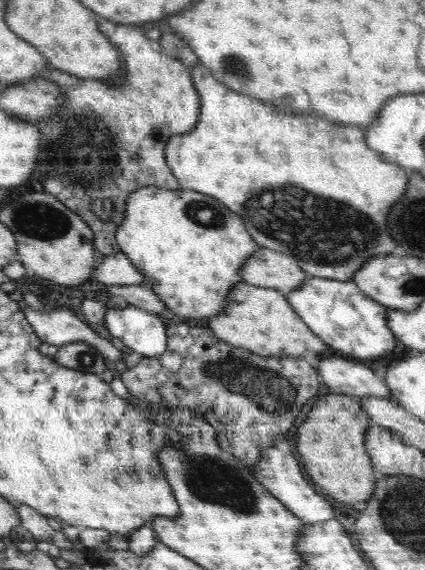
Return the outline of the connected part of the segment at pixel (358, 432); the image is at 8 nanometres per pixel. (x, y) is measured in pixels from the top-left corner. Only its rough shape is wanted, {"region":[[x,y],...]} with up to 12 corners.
{"region":[[317,397],[297,453],[326,493],[367,501],[378,481],[361,399]]}

